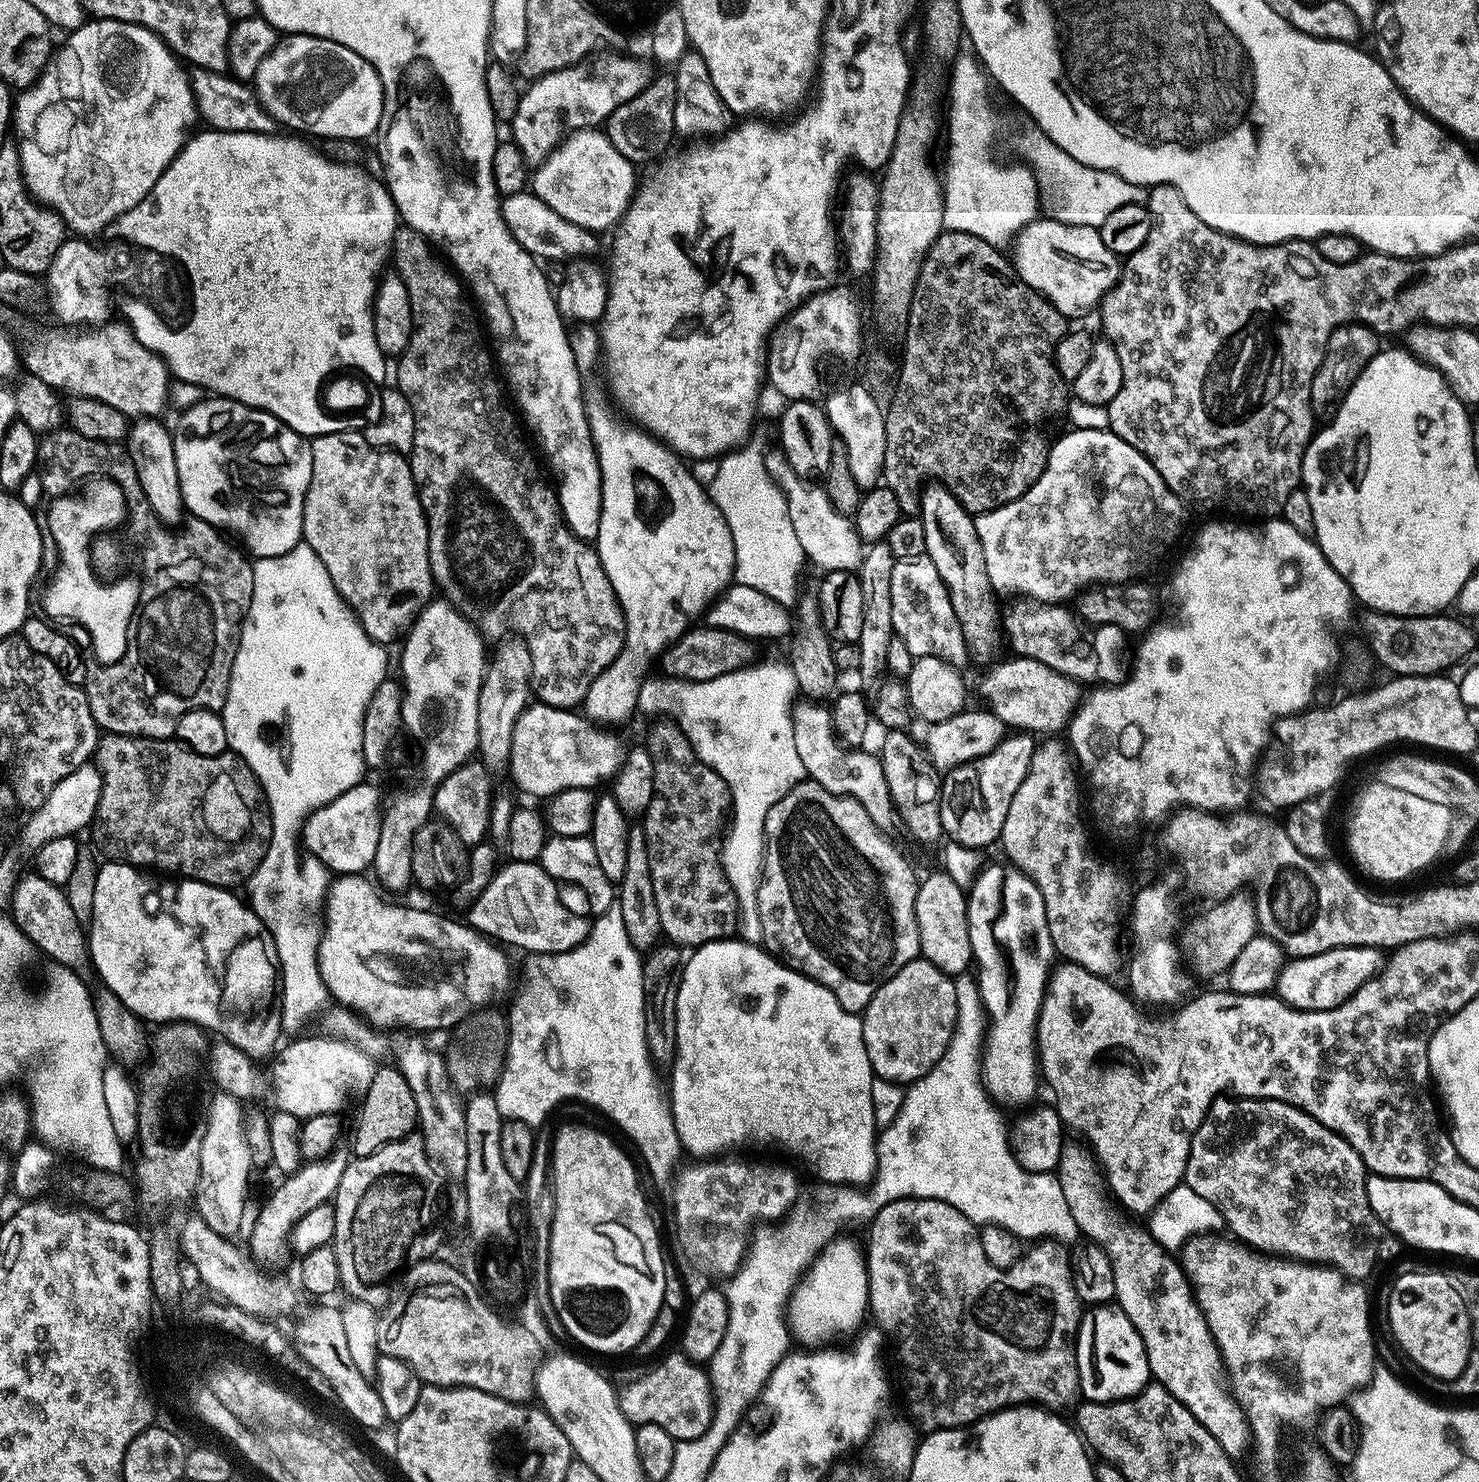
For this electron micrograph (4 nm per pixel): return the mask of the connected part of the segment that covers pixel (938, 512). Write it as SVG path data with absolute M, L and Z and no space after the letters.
M932 482L920 493L918 518L922 522L922 530L926 530L924 555L934 562L938 574L942 574L958 626L962 626L969 661L973 665L991 665L1001 655L1002 608L996 605L998 596L990 582L990 574L986 574L986 554L982 554L982 542L978 538L973 513L966 511L945 484Z

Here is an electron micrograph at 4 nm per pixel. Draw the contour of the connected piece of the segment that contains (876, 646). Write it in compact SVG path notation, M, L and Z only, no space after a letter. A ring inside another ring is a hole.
M877 542L865 551L864 561L858 569L862 586L862 634L858 641L861 684L859 687L872 698L878 694L886 679L886 653L890 651L890 642L894 639L894 614L890 611L890 574L894 574L896 561L890 554L887 542Z

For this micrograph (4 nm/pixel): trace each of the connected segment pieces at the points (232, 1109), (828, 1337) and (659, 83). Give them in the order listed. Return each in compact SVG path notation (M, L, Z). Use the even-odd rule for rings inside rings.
M221 1091L214 1094L204 1116L198 1186L194 1189L194 1208L210 1230L219 1236L232 1238L244 1220L246 1194L254 1163L249 1143L245 1140L244 1109L242 1110L241 1101Z
M837 1238L829 1241L827 1245L816 1255L816 1259L808 1265L806 1271L796 1281L795 1288L788 1298L786 1305L786 1323L791 1335L796 1336L804 1346L828 1346L831 1340L839 1336L848 1336L860 1323L869 1311L868 1306L868 1266L862 1255L862 1248L852 1240Z
M672 74L657 75L637 96L622 102L622 106L618 106L608 115L607 138L614 146L614 150L618 150L618 154L632 161L633 165L647 165L663 157L669 151L668 143L671 142L672 136L677 135L674 110L675 78Z

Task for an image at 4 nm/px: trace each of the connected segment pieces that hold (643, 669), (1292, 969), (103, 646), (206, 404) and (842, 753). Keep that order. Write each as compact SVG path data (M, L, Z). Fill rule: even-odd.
M589 415L588 425L592 431L592 441L596 443L596 456L600 460L602 490L594 547L624 612L624 648L620 651L620 658L606 666L598 678L594 678L594 686L590 686L582 702L582 712L597 725L608 726L606 724L624 724L638 712L638 694L642 682L653 671L652 663L655 660L657 663L733 583L736 547L726 518L706 488L695 481L691 467L667 444L637 427L626 428L610 416Z
M1335 948L1313 956L1298 956L1285 963L1274 992L1302 1012L1330 1010L1349 1000L1381 967L1382 952L1378 948Z
M92 478L85 484L88 485L80 496L60 496L48 508L46 532L58 553L58 563L44 592L43 615L56 622L73 620L81 624L88 631L88 640L96 655L93 657L101 664L113 664L126 650L130 622L140 600L140 586L135 579L103 584L100 581L103 579L94 571L90 555L93 539L125 519L126 501L112 480Z
M205 398L181 411L178 418L180 421L176 428L174 424L172 441L174 462L178 462L178 486L182 490L185 509L195 519L220 529L221 533L237 536L232 538L253 557L274 558L294 550L304 534L302 510L310 486L311 443L268 412L239 404L237 400Z
M800 702L792 709L794 726L794 746L798 749L798 758L802 758L807 779L821 784L830 794L854 798L870 814L874 826L882 830L897 819L896 809L892 806L890 786L886 786L886 774L882 774L882 762L879 755L872 756L860 748L849 748L840 743L832 729L832 713L818 702Z

